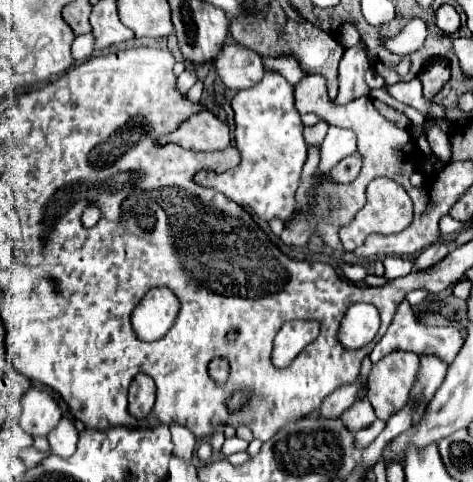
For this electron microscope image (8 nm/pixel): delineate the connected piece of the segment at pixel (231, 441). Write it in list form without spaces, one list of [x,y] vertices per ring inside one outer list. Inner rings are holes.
[[[234,436],[232,438],[226,439],[221,451],[224,455],[230,456],[233,453],[240,451],[245,451],[249,445],[249,442]]]

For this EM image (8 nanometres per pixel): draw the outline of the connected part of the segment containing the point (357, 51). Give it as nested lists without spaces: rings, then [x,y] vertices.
[[[359,42],[353,48],[347,48],[343,58],[341,58],[341,74],[339,74],[339,96],[335,102],[351,102],[353,98],[369,94],[369,86],[365,84],[365,72],[371,68],[367,54],[365,54],[365,44]]]

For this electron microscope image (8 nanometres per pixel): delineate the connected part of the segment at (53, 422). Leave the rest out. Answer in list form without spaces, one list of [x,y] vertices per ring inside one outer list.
[[[31,388],[21,400],[21,416],[19,416],[19,426],[35,436],[47,436],[61,420],[61,408],[59,404],[41,390]]]

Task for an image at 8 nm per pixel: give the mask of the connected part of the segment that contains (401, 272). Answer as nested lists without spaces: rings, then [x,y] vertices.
[[[397,256],[385,258],[383,264],[385,264],[385,276],[387,276],[389,280],[407,276],[407,274],[413,270],[413,264],[411,264],[411,262],[405,262],[405,258],[397,258]]]

